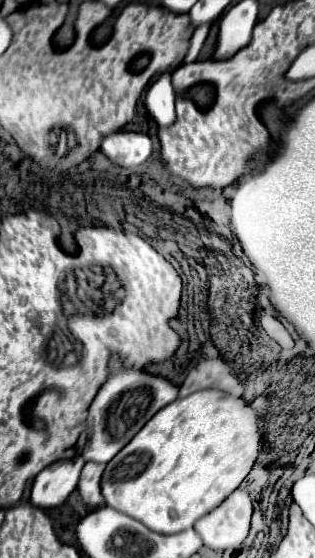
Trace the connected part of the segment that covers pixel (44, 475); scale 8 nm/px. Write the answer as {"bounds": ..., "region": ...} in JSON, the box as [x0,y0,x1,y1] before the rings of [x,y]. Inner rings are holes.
{"bounds":[30,457,84,509],"region":[[[74,457],[70,461],[56,461],[44,467],[36,475],[32,485],[32,495],[30,495],[32,505],[50,509],[64,503],[66,497],[76,489],[82,465],[84,465],[84,459]]]}

